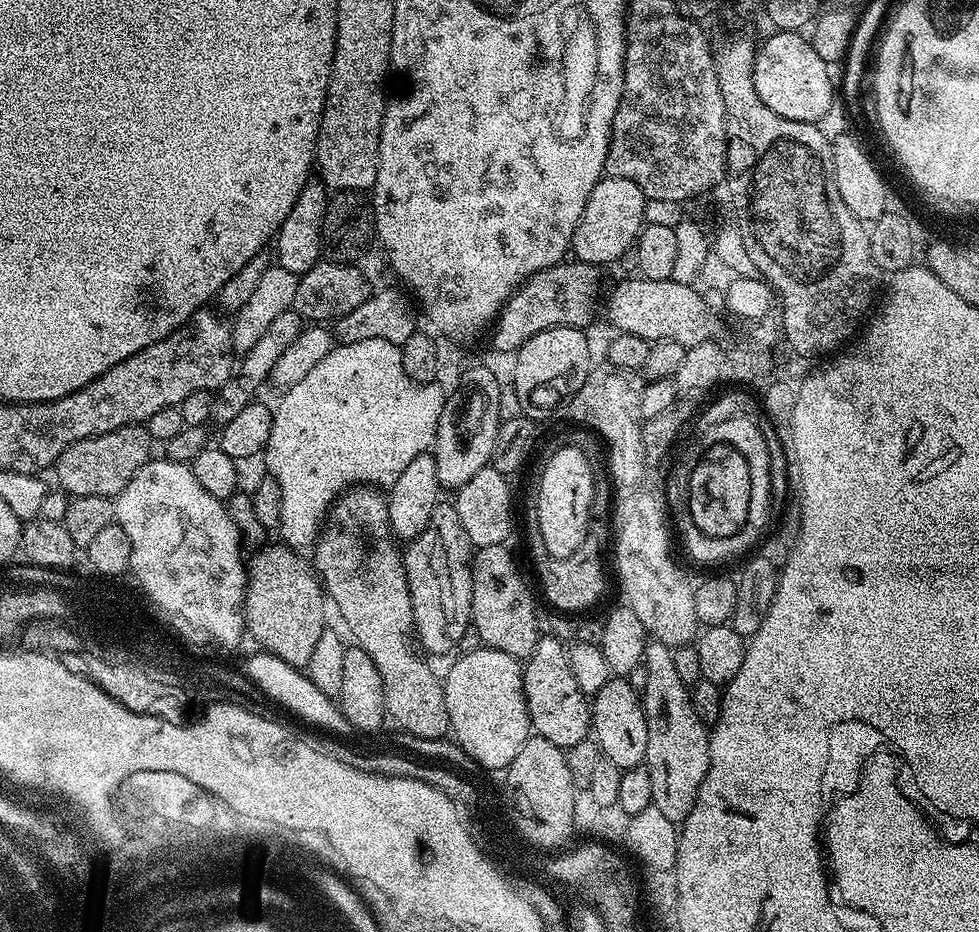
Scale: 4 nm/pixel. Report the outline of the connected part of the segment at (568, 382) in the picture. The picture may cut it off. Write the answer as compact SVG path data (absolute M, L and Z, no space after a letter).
M551 328L534 334L532 340L527 340L515 353L516 365L512 368L510 383L516 389L518 402L520 403L523 415L534 414L540 416L540 408L552 408L564 392L573 392L576 384L584 381L584 368L588 368L588 342L589 337L578 328Z

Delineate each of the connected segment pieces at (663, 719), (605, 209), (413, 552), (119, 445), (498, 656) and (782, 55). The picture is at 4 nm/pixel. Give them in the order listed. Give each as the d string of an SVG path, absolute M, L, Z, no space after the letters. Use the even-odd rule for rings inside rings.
M658 640L644 646L643 666L646 668L646 686L642 703L646 714L646 754L644 764L654 786L652 803L670 823L680 826L694 810L698 790L708 773L710 750L709 729L698 720L691 705L689 685L684 684L674 671L672 649Z
M605 175L594 186L594 190L590 190L586 210L582 210L582 218L572 235L571 255L581 264L615 265L629 255L640 229L646 223L644 204L646 205L644 191L634 186L630 178Z
M437 503L430 514L430 522L426 522L426 530L418 534L418 538L407 545L404 552L404 569L410 590L410 606L412 607L412 627L415 635L420 635L424 648L428 652L448 652L457 647L459 639L472 622L472 557L474 549L466 538L466 530L462 530L462 522L458 519L455 503Z
M131 424L101 436L91 436L85 440L75 440L58 457L54 465L56 480L69 497L102 496L115 498L120 491L138 474L143 464L153 455L154 441L148 435L147 427Z
M483 646L457 657L442 680L451 735L456 735L461 750L482 767L507 769L530 735L521 661Z
M776 30L763 45L759 45L754 62L754 88L758 98L794 122L816 124L832 108L832 76L830 65L822 62L814 50L811 39L799 31Z

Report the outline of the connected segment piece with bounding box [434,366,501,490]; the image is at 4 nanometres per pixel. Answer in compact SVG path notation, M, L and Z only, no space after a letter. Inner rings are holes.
M472 366L472 444L454 446L454 434L442 422L442 428L434 428L434 455L436 473L441 489L455 490L462 487L478 470L489 467L494 454L494 442L498 438L501 420L499 418L499 392L501 381L488 368Z

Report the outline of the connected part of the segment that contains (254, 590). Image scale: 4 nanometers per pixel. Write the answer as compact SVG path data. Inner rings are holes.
M283 542L269 543L261 547L256 557L247 561L248 589L244 595L244 626L249 637L253 636L265 653L276 655L291 667L307 669L310 662L310 653L313 652L318 638L326 631L324 624L324 604L326 596L322 591L322 585L314 575L313 569L308 568L300 561L301 555L292 551Z

